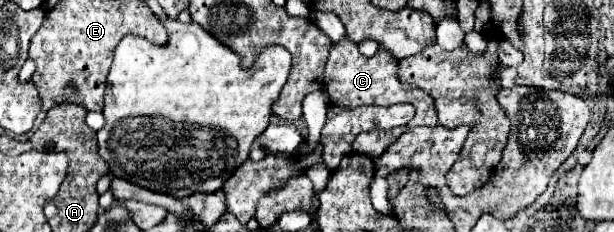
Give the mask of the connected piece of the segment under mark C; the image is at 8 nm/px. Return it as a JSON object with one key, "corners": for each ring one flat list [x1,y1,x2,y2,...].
{"corners":[[345,36,341,42,331,46,331,54,325,64,325,74,323,74,325,76,323,86,329,94,331,104,337,104,343,108,357,108,363,104,389,106,389,104,397,104,397,102,409,102,417,110,415,118,411,120,411,128,413,126,437,126,435,100,425,90,411,90,411,86,403,86,397,80,395,68,397,68,397,58,389,50,379,48,375,52,375,56,365,58,359,52,359,48,355,46,355,42]]}

